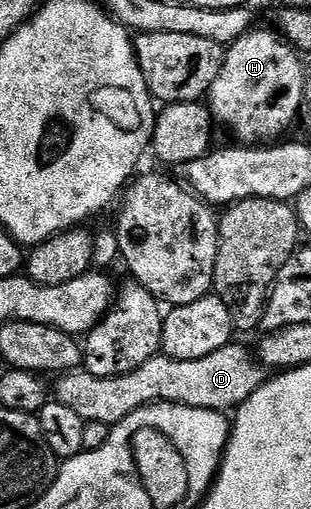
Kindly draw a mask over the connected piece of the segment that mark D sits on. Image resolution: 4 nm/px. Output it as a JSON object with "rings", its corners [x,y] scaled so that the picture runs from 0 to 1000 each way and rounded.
{"rings":[[[743,678],[720,686],[695,686],[695,694],[669,694],[669,701],[643,701],[643,709],[566,709],[511,694],[463,709],[450,725],[424,725],[424,733],[399,733],[373,741],[309,741],[283,727],[254,725],[203,735],[183,749],[190,752],[177,760],[170,754],[167,760],[167,776],[183,790],[219,796],[219,804],[257,811],[257,819],[280,831],[322,827],[363,835],[489,792],[576,792],[717,811],[736,809],[736,800],[762,804],[785,788],[797,788],[797,780],[810,780],[810,772],[823,772],[823,764],[842,760],[849,723],[810,695],[807,684],[801,690],[791,682]]]}

